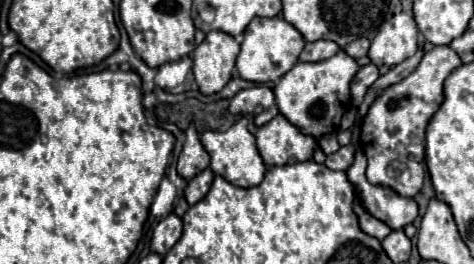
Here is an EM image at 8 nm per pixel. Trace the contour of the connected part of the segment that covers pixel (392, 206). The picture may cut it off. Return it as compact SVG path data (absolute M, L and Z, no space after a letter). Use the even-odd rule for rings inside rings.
M359 150L355 154L353 166L347 170L347 176L353 182L353 186L359 190L359 196L361 196L365 208L375 218L379 218L387 226L391 226L393 230L401 230L407 224L411 224L417 218L415 200L403 198L397 192L393 192L391 188L369 184L369 180L365 178L365 168L367 168L367 160L365 160L363 152Z

